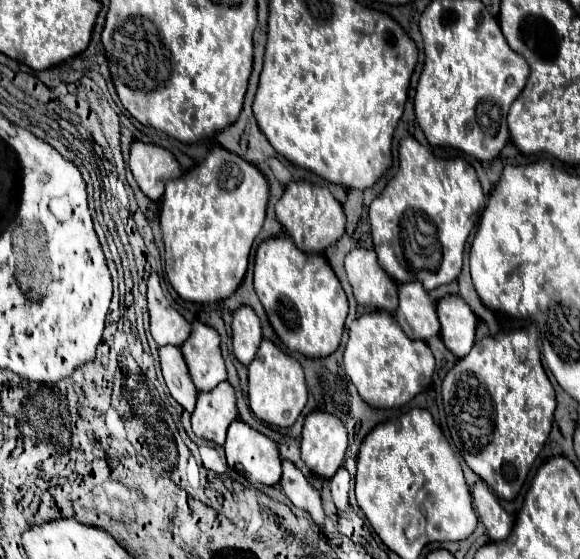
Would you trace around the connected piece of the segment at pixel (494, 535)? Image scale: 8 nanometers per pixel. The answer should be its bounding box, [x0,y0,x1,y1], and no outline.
[472,481,512,541]

